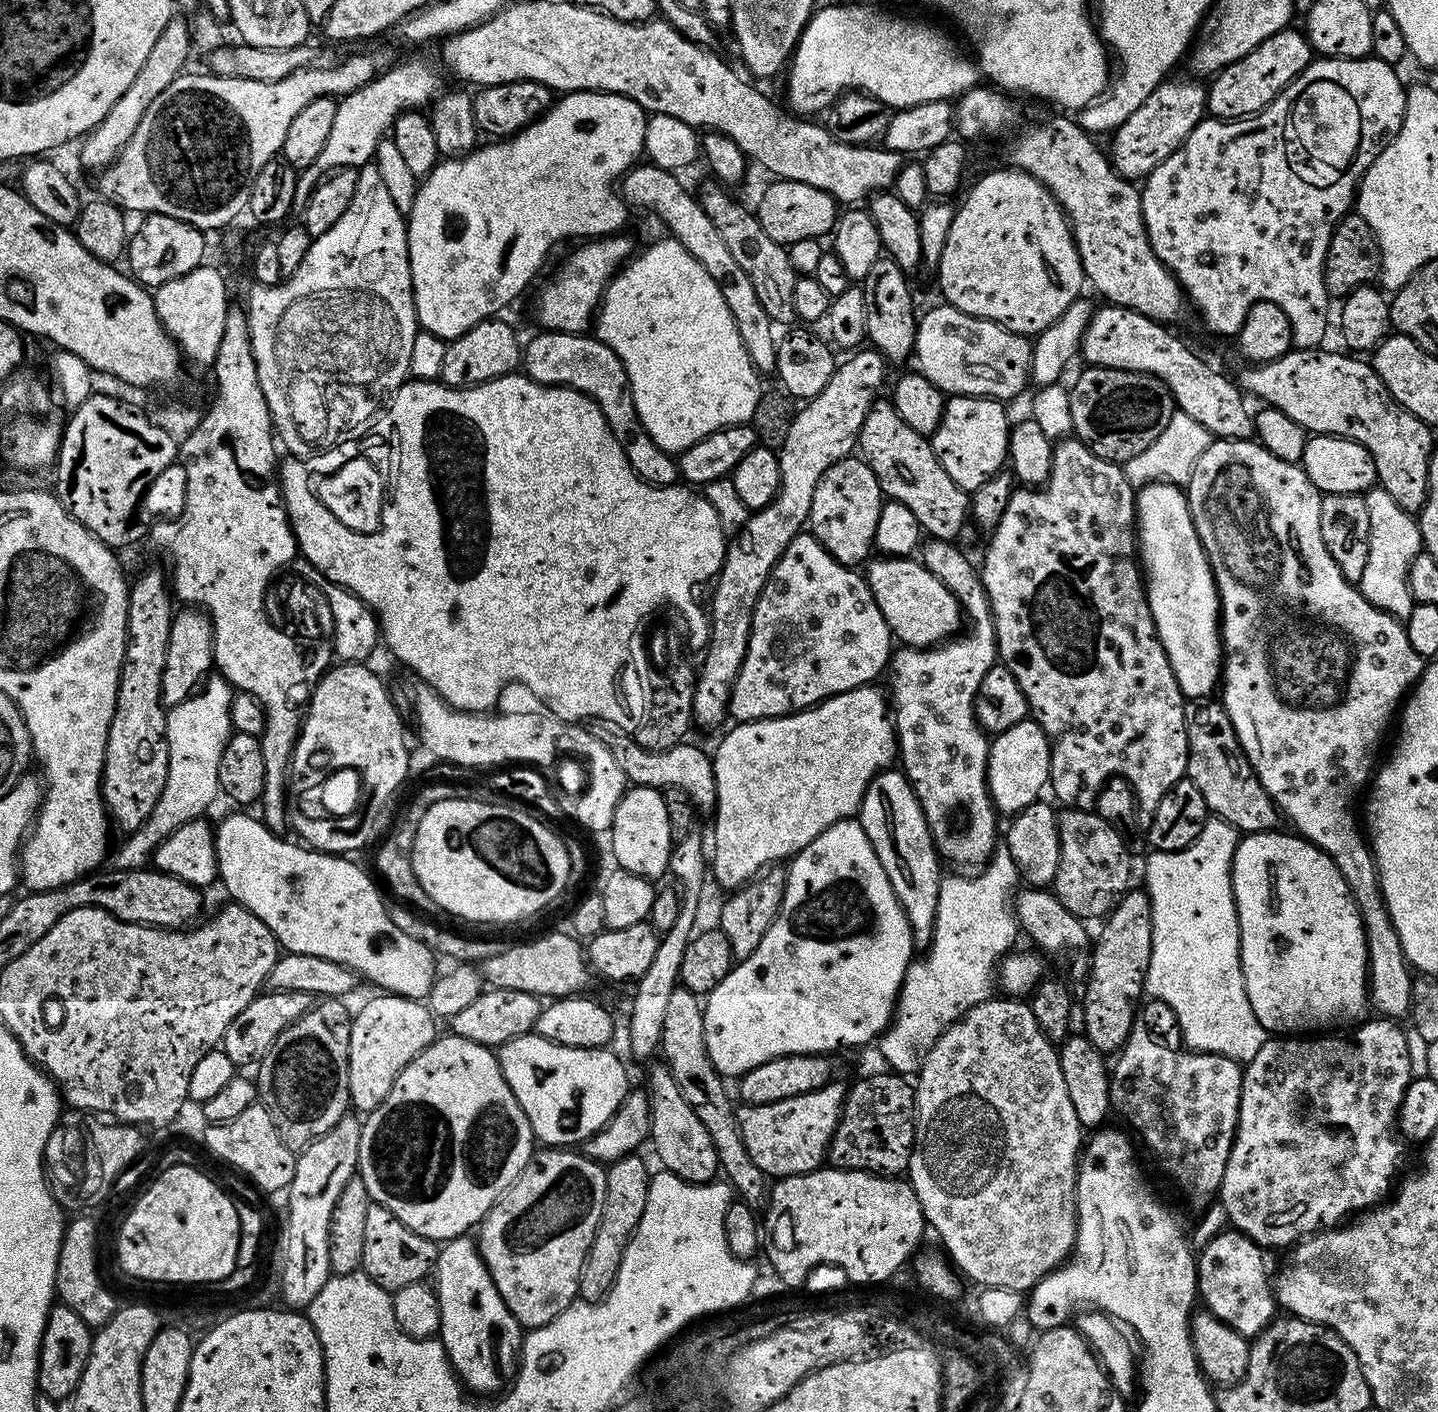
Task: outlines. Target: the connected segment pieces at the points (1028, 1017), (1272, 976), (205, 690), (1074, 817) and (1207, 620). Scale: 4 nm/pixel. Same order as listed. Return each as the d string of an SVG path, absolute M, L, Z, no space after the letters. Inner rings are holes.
M989 998L983 1000L978 1006L974 1006L964 1016L961 1016L957 1022L949 1024L944 1029L943 1034L934 1041L931 1048L928 1049L926 1055L923 1057L922 1063L918 1068L918 1075L914 1080L914 1087L916 1089L916 1133L914 1134L914 1142L912 1143L912 1153L910 1154L910 1162L908 1163L908 1171L906 1173L907 1179L910 1181L914 1194L918 1198L918 1202L924 1211L924 1219L927 1227L932 1228L940 1235L940 1240L944 1243L943 1251L946 1253L949 1261L965 1277L969 1276L977 1286L984 1288L1008 1288L1010 1291L1019 1292L1021 1294L1027 1293L1039 1282L1044 1275L1052 1272L1053 1269L1059 1267L1064 1261L1067 1261L1072 1249L1076 1245L1076 1165L1078 1163L1078 1153L1082 1148L1082 1129L1078 1122L1078 1114L1074 1114L1074 1105L1070 1102L1070 1094L1066 1090L1066 1082L1062 1078L1062 1066L1060 1065L1059 1051L1054 1047L1053 1041L1047 1040L1042 1034L1042 1030L1038 1026L1038 1022L1032 1013L1031 1003L1025 1002L1020 998L1000 998L1004 1000L996 1000L997 998Z
M1280 831L1247 833L1237 844L1236 853L1232 859L1232 893L1236 899L1236 913L1240 927L1240 965L1244 975L1246 994L1250 998L1250 1010L1254 1010L1254 1018L1258 1018L1258 1022L1268 1034L1316 1034L1321 1030L1343 1029L1340 1028L1343 1024L1355 1025L1365 1015L1364 1007L1367 1009L1370 1004L1368 947L1364 937L1364 923L1360 917L1360 911L1356 909L1356 900L1352 896L1352 891L1348 889L1346 878L1338 870L1338 866L1319 846L1311 844L1299 834L1287 836Z
M219 674L211 675L203 685L203 688L193 693L183 702L173 705L166 714L167 718L167 752L168 770L166 786L159 796L154 810L148 816L143 827L136 828L129 833L127 840L116 852L113 853L113 867L118 869L140 869L147 867L156 848L173 833L178 826L186 821L199 819L204 810L219 796L220 783L218 782L218 765L226 742L231 736L231 724L229 722L229 706L234 695L234 690L229 682Z
M1064 808L1058 816L1060 829L1060 861L1058 874L1054 881L1054 891L1062 906L1070 910L1070 914L1079 916L1085 922L1092 919L1103 918L1120 902L1120 897L1128 891L1132 876L1132 863L1134 857L1128 852L1126 840L1119 831L1107 824L1095 810L1083 808Z
M1153 482L1143 485L1135 493L1135 497L1138 560L1146 569L1148 605L1152 611L1152 621L1156 623L1156 637L1162 642L1164 652L1174 670L1174 678L1184 691L1185 697L1211 697L1208 695L1215 688L1217 691L1222 680L1220 596L1216 592L1216 580L1212 577L1208 556L1194 530L1187 495L1175 484Z

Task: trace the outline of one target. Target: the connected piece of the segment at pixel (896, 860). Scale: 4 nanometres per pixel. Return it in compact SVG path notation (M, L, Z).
M889 766L877 774L866 786L866 794L860 803L858 819L862 830L866 830L866 838L870 838L870 846L874 846L874 854L878 854L878 862L882 862L882 870L886 870L886 878L890 878L890 886L902 906L912 931L912 942L917 949L927 949L935 932L935 914L938 912L938 894L942 879L942 861L937 853L936 844L928 829L922 806L912 789L912 783L899 767Z

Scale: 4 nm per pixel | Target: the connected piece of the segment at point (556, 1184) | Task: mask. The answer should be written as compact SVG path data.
M560 1146L540 1151L533 1155L478 1225L480 1256L490 1270L490 1278L494 1278L498 1294L502 1294L502 1302L506 1302L516 1321L528 1330L549 1324L577 1299L586 1254L602 1218L606 1190L605 1165L597 1164L583 1151L565 1150Z

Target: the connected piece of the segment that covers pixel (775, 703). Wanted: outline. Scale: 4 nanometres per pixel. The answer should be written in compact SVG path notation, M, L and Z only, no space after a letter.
M789 550L782 554L780 561L772 567L764 591L756 603L746 658L728 703L733 721L769 720L775 716L803 712L821 700L871 685L875 681L872 679L883 668L885 671L889 667L894 637L888 631L886 618L882 618L882 610L878 610L874 602L867 579L861 573L859 576L855 567L833 560L829 552L796 551Z

